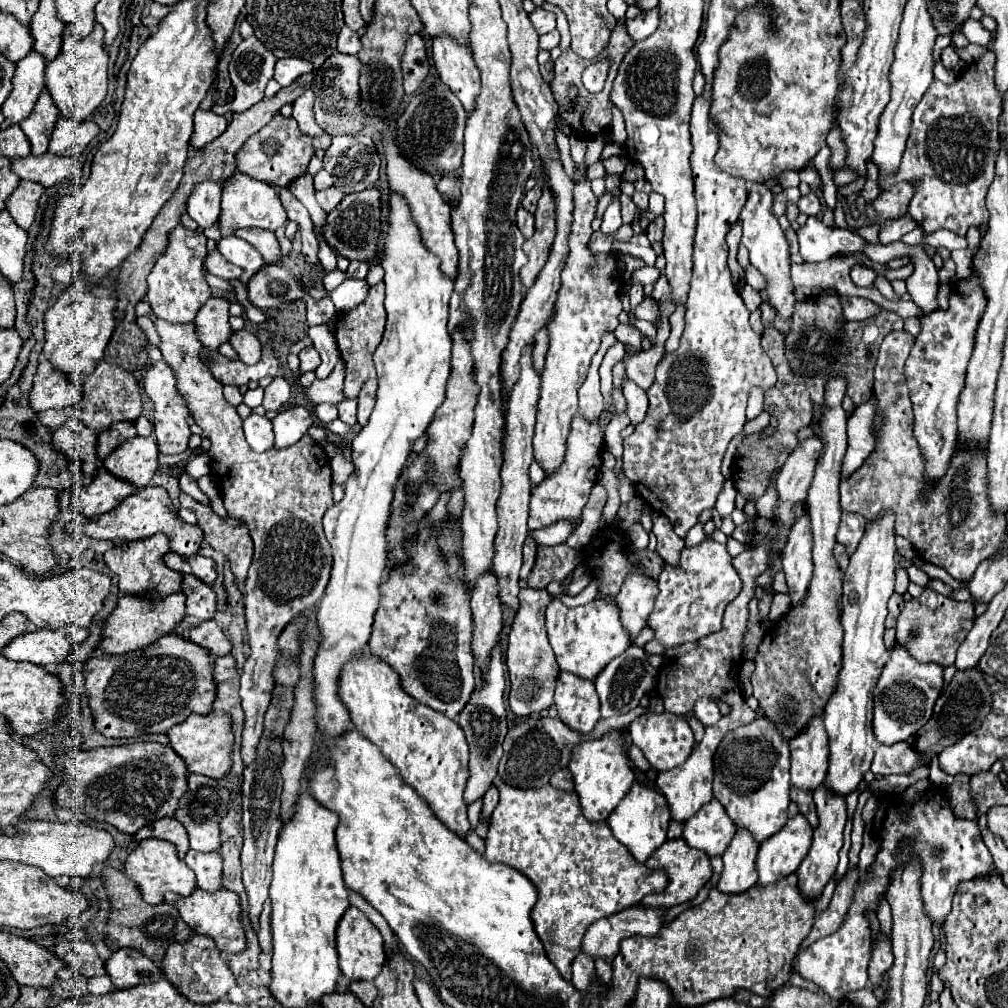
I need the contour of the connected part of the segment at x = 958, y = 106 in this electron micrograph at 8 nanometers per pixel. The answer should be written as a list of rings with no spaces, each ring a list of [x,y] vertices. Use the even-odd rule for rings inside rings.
[[[987,50],[981,60],[965,66],[953,84],[933,80],[913,114],[913,130],[907,140],[901,166],[895,174],[881,174],[879,188],[885,192],[893,184],[911,182],[915,196],[909,214],[925,232],[947,228],[965,234],[969,226],[987,222],[987,188],[993,182],[995,158],[999,154],[999,116],[1003,98],[995,90],[995,54]]]

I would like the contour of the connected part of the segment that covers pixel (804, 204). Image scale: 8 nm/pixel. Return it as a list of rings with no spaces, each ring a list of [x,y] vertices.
[[[809,192],[807,196],[801,196],[801,200],[797,202],[797,206],[807,216],[815,216],[817,212],[821,212],[821,202],[819,202],[819,198],[813,192]]]

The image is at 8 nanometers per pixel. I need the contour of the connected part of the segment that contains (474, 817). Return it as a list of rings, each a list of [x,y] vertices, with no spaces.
[[[483,798],[475,801],[468,807],[468,818],[469,821],[471,822],[472,830],[474,830],[479,823],[482,804],[483,804]]]

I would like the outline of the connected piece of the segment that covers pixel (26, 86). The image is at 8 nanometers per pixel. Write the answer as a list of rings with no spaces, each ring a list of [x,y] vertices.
[[[31,52],[27,54],[27,58],[17,62],[17,70],[13,76],[13,92],[1,106],[1,112],[5,116],[3,122],[5,128],[25,120],[33,112],[43,90],[45,90],[45,58],[39,58],[39,54]]]

